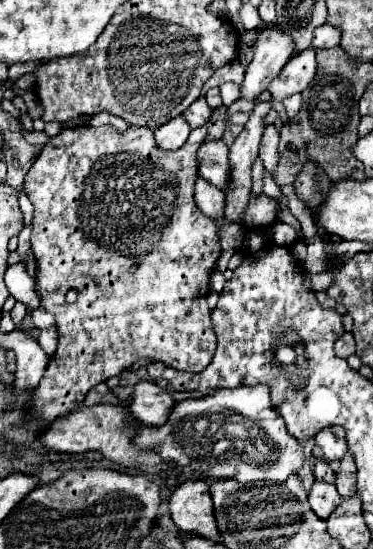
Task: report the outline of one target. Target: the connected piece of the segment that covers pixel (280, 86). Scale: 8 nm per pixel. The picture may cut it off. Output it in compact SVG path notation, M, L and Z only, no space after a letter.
M307 48L292 57L277 74L277 78L271 80L267 90L275 100L285 100L291 94L303 92L307 84L313 80L317 70L317 60L315 60L315 50Z

